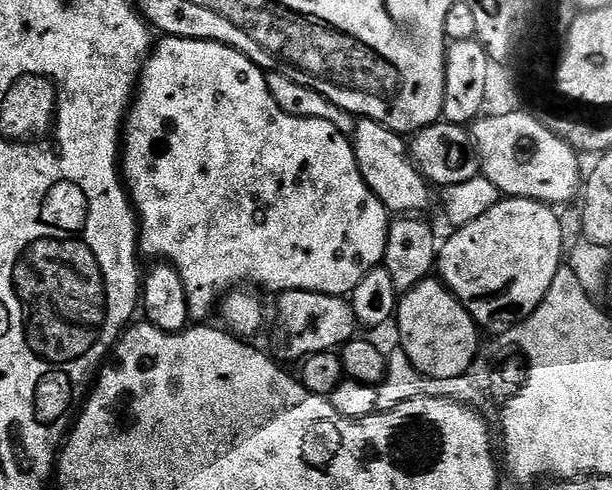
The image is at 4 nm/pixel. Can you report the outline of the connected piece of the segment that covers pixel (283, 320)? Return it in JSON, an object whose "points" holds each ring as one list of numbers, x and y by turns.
{"points":[[291,289,278,294,275,305,275,326,271,329,271,349,280,362,302,362,304,357,314,353,338,350,356,336,355,311,346,296,334,297,324,293,310,293]]}

